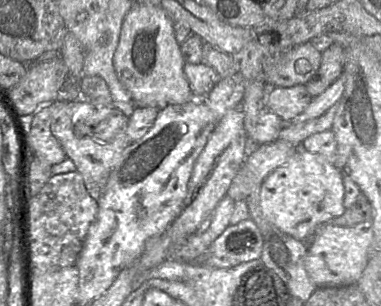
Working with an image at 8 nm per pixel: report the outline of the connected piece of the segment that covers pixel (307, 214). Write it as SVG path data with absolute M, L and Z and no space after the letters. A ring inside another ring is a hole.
M301 147L287 161L271 172L260 186L260 206L264 217L283 233L296 240L304 240L315 234L319 227L342 215L344 207L344 182L340 170L320 154L308 152Z

